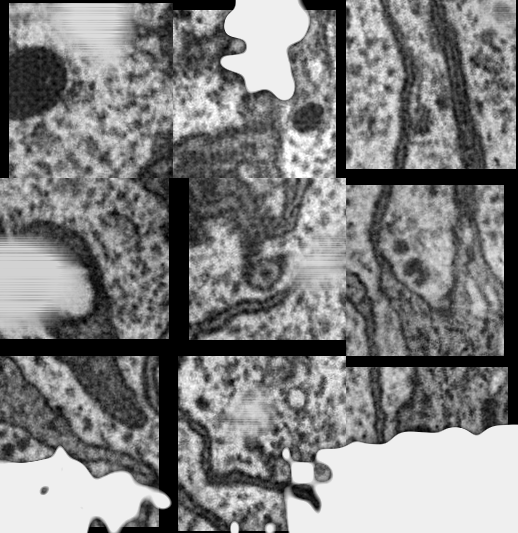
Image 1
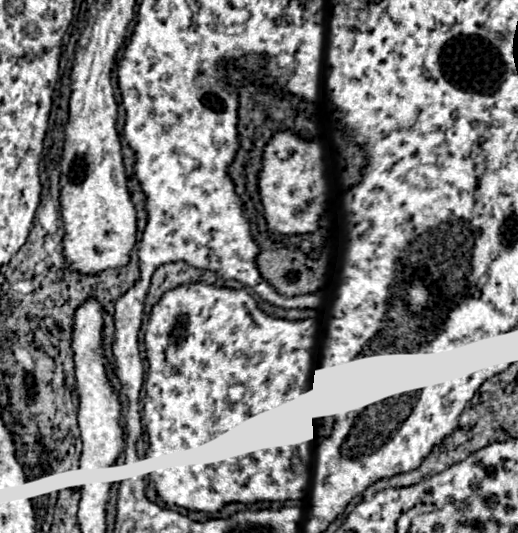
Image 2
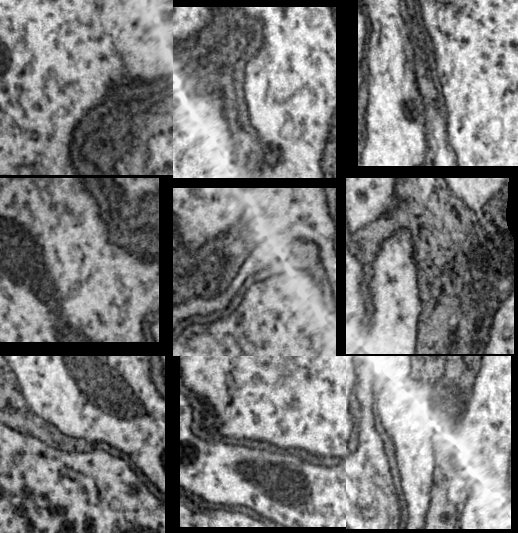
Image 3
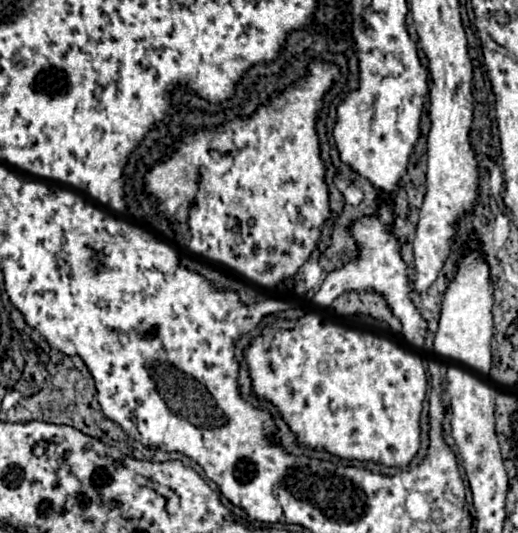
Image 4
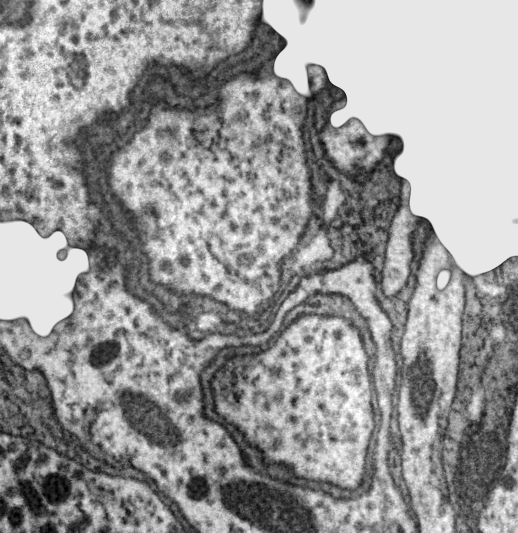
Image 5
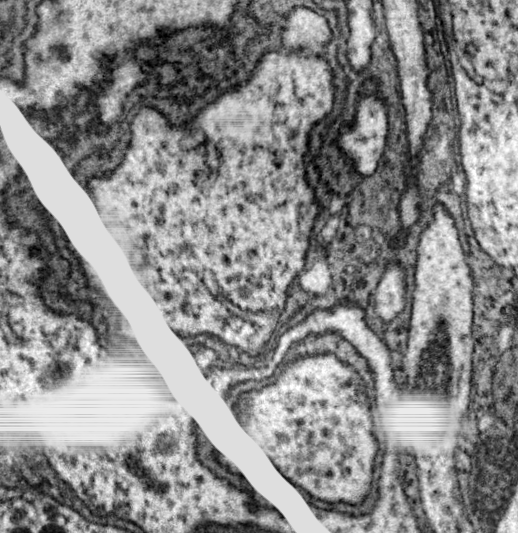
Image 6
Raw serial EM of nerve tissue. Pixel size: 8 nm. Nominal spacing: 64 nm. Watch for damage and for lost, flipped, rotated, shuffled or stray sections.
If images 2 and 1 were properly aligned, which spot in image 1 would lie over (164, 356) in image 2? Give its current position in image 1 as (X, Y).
(351, 374)

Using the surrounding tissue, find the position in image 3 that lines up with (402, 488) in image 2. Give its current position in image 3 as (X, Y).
(81, 450)

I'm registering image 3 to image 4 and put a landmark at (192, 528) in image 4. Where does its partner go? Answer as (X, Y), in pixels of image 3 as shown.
(121, 517)

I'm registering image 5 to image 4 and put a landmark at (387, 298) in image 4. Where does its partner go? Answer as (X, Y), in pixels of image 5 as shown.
(359, 294)

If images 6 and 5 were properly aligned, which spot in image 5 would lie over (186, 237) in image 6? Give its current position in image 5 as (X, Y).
(194, 203)

